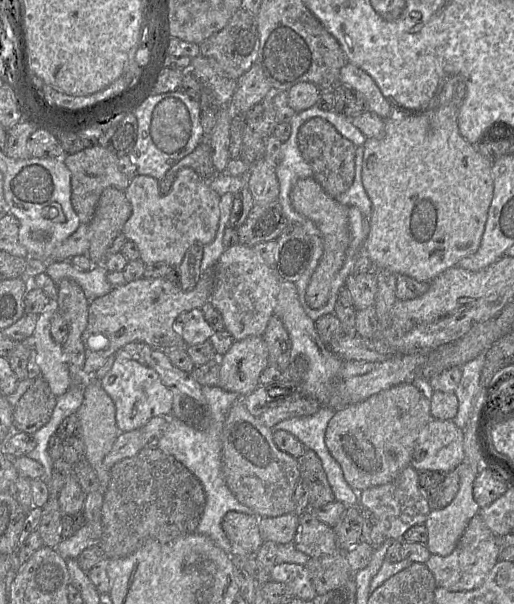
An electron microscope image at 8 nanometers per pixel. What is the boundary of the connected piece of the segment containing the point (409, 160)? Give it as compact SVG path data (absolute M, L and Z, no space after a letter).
M447 103L426 110L418 115L394 114L385 119L385 130L382 138L367 138L364 144L362 166L363 187L372 203L370 232L364 243L364 252L372 262L374 270L387 270L395 275L405 275L420 282L431 282L435 277L458 262L475 253L481 244L489 207L494 194L492 163L477 150L476 146L466 141L458 126L459 103Z

